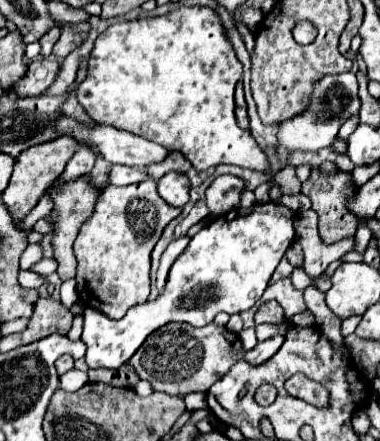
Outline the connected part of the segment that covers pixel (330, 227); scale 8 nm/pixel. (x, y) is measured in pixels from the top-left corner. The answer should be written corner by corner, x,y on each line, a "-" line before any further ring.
314,167
310,179
306,183
302,183
302,193
306,197
310,197
312,209
318,213
318,229
320,229
320,237
324,243
334,243
344,237
354,237
354,233
360,225
360,219
352,211
348,211
346,201
350,201
356,191
358,191
358,187
352,181
352,173
322,175
322,173
318,173
318,167

